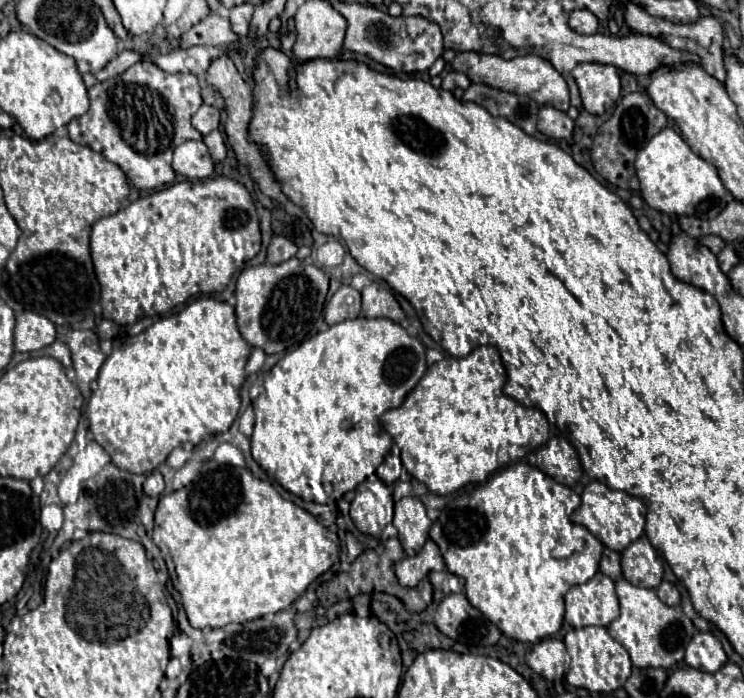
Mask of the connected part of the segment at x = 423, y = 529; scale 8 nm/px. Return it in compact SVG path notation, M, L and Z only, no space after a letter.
M403 497L395 503L392 524L399 531L399 541L407 557L415 557L423 549L431 527L425 505L417 497Z

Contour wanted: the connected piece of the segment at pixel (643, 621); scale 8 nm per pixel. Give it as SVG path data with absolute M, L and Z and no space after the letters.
M625 579L615 581L617 597L621 603L621 615L607 627L611 637L619 641L631 655L635 667L663 667L669 669L671 665L683 661L685 645L695 635L693 621L681 611L681 607L665 605L653 589L635 587Z

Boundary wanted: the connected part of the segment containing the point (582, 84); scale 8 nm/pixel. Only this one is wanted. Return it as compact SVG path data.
M581 63L573 69L573 77L579 85L585 111L593 115L605 113L621 95L619 71L613 65Z

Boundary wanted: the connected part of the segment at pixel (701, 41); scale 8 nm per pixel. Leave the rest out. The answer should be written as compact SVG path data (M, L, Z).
M633 1L627 3L627 9L629 9L629 11L625 11L625 21L629 23L629 27L631 27L635 33L657 37L657 39L661 39L663 43L671 45L673 49L687 49L689 53L699 53L699 59L701 59L703 69L705 69L709 75L713 75L715 79L725 81L723 49L721 49L721 45L723 45L723 27L721 27L721 23L719 23L715 17L701 17L697 23L681 25L681 23L673 23L673 21L667 21L667 19L661 19L661 17L653 17L653 15L649 15L639 3L633 3Z

